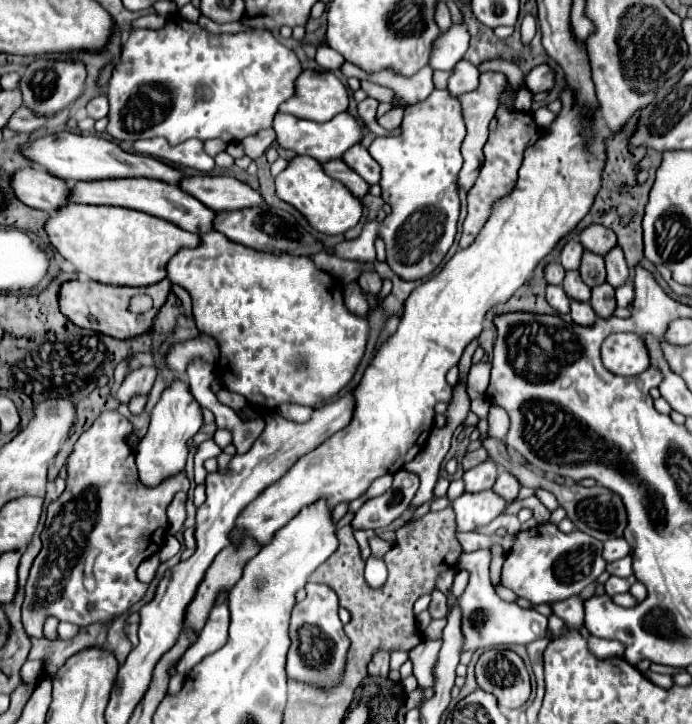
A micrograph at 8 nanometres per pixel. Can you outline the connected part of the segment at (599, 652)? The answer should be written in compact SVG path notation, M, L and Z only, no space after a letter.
M589 635L589 651L599 657L599 659L607 659L607 657L621 657L625 653L625 645L619 641L611 641L611 639L601 639L595 635Z

